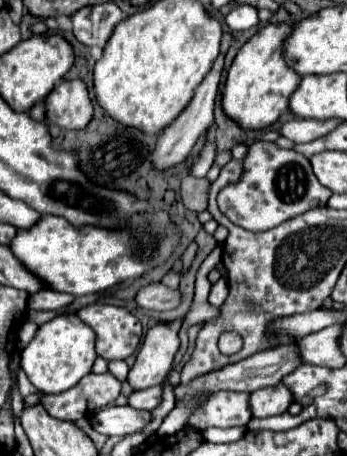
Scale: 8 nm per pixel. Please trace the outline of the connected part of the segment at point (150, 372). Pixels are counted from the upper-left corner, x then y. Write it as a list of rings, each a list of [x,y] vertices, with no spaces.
[[[173,320],[165,324],[155,324],[147,332],[137,360],[127,376],[127,382],[133,390],[145,390],[163,384],[167,372],[171,370],[173,356],[179,348],[179,328],[181,320]]]

